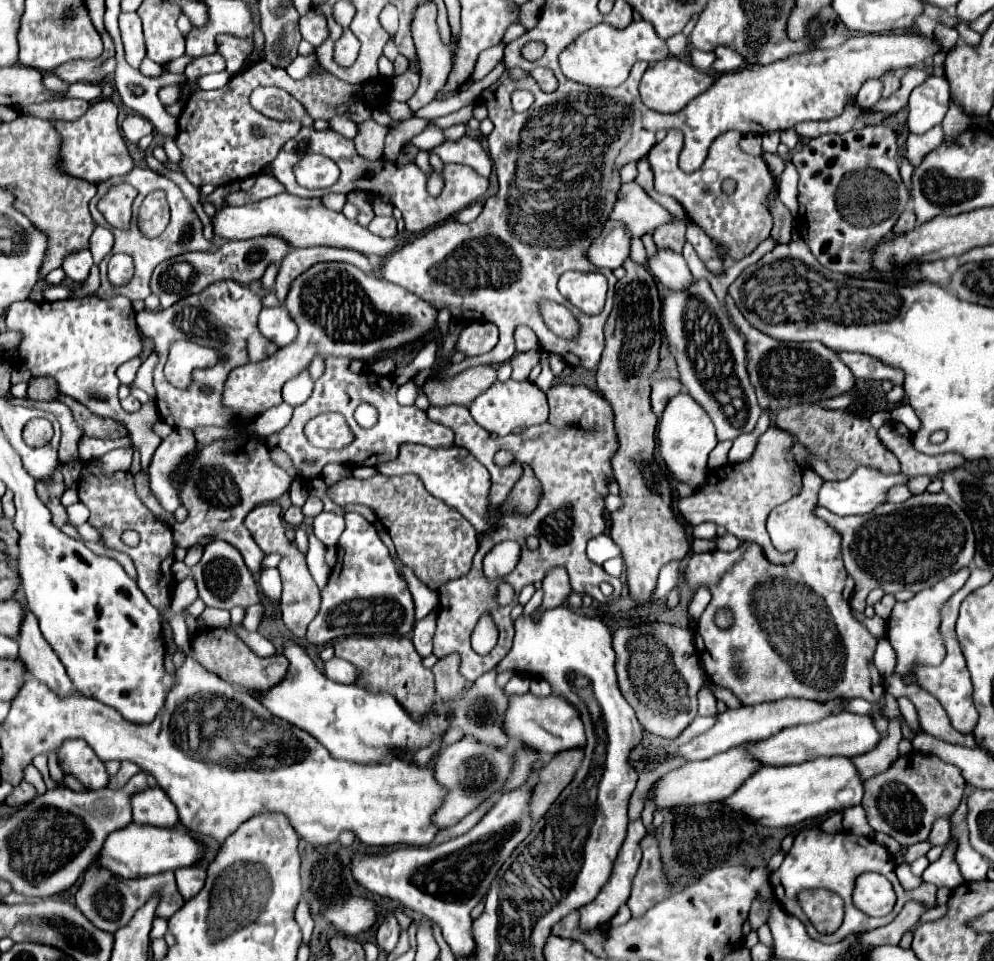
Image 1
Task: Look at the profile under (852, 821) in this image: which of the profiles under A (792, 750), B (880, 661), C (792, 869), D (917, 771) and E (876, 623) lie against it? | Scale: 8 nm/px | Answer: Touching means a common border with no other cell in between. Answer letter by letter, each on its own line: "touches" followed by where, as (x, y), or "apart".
A: apart
B: apart
C: touches (856, 834)
D: touches (869, 823)
E: apart

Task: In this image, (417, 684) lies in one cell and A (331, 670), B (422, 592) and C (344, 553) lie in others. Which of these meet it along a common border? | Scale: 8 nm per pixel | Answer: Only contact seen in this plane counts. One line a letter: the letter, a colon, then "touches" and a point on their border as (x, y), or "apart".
A: touches (351, 664)
B: apart
C: touches (371, 636)

